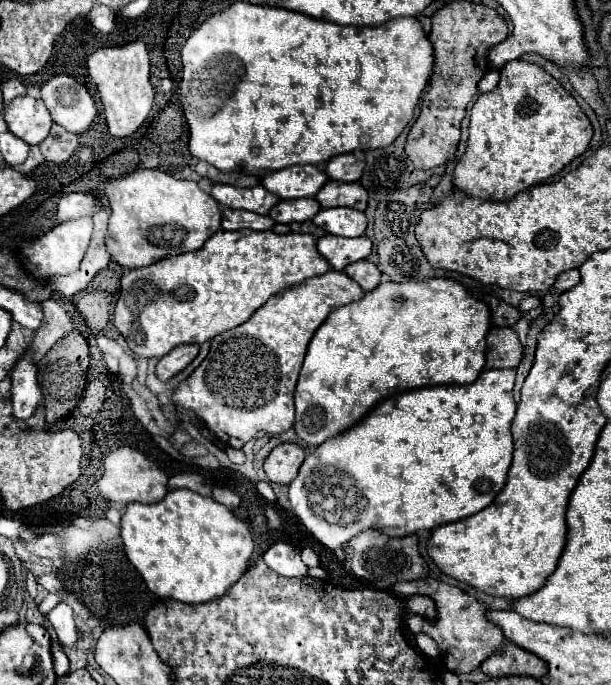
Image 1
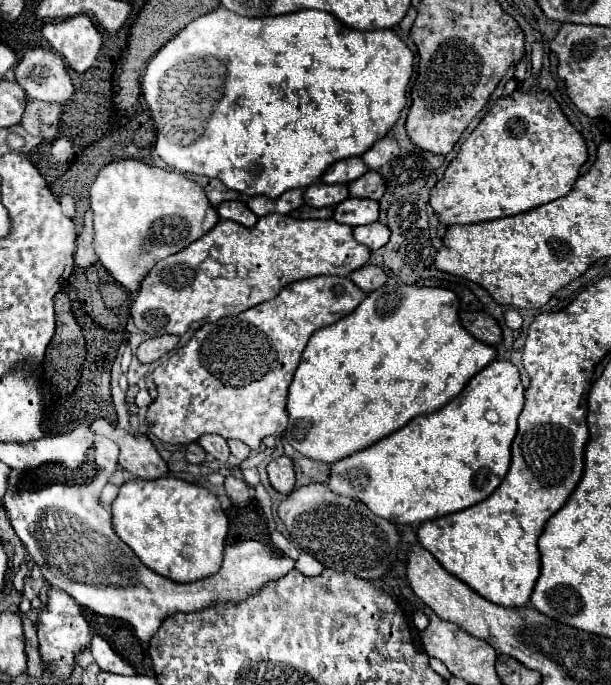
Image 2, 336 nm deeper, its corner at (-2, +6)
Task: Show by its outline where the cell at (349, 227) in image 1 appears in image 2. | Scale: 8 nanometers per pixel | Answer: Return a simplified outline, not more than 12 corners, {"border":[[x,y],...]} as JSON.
{"border":[[346,198],[334,220],[364,226],[378,220],[378,202]]}

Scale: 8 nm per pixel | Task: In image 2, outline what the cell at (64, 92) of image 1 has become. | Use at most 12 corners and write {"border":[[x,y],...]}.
{"border":[[28,50],[14,70],[28,98],[66,104],[74,86],[64,60]]}

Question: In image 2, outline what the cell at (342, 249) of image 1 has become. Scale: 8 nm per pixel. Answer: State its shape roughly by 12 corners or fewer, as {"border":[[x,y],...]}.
{"border":[[374,222],[356,226],[356,242],[380,250],[390,230]]}

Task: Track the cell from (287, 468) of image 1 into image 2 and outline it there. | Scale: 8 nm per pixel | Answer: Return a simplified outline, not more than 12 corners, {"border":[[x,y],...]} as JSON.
{"border":[[288,456],[272,460],[270,484],[280,494],[294,490],[296,472]]}

